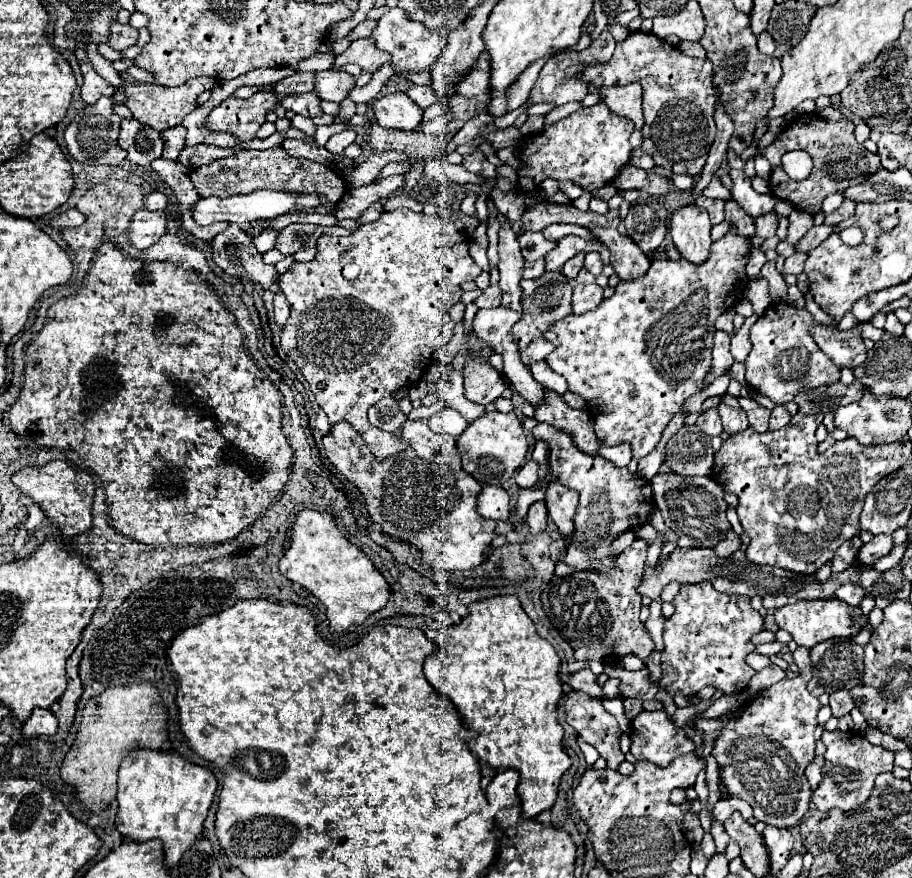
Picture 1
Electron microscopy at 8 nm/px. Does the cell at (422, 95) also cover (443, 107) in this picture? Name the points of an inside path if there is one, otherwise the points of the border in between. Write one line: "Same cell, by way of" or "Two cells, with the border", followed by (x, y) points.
Two cells, with the border (423, 109), (432, 106), (433, 104), (439, 102), (441, 99)

